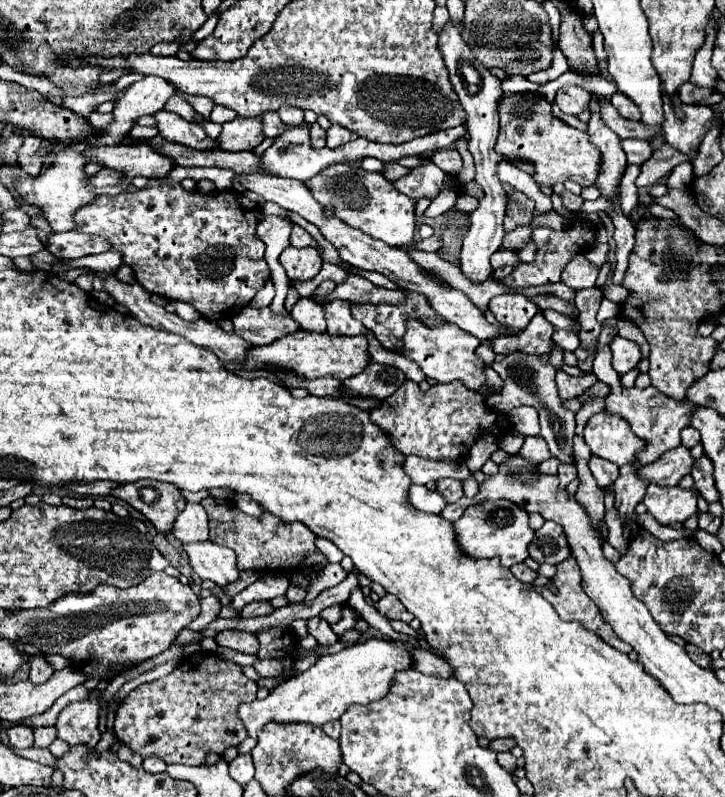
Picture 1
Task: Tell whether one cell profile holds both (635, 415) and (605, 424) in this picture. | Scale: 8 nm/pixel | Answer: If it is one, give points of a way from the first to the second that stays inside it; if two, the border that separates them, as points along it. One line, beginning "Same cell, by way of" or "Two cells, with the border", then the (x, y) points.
Two cells, with the border (604, 410), (606, 410), (608, 415), (613, 415), (627, 421), (630, 424), (631, 430), (646, 442), (645, 449), (640, 454), (639, 464)

